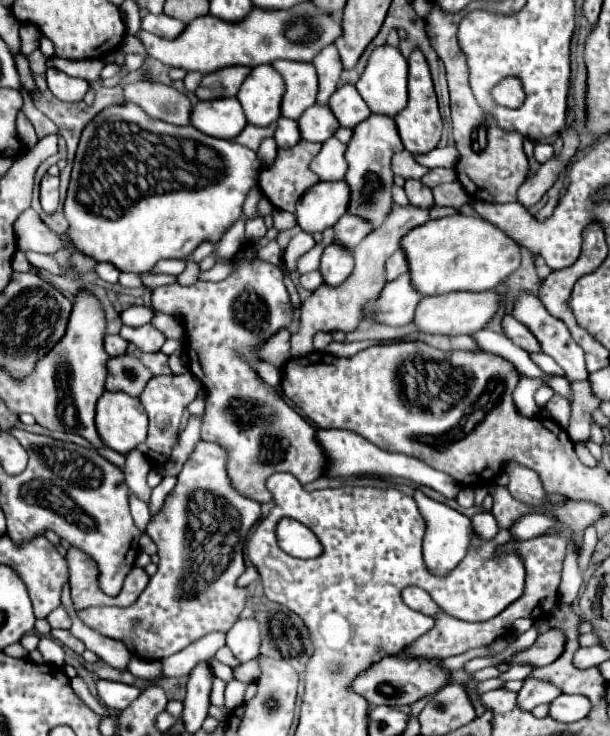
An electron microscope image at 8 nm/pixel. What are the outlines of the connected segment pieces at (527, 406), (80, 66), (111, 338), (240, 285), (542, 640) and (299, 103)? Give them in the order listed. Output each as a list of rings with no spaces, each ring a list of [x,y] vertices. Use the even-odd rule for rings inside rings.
[[[521,375],[521,381],[513,393],[513,399],[515,399],[515,405],[517,409],[521,411],[521,415],[527,415],[527,417],[535,417],[539,413],[539,407],[533,399],[535,391],[543,385],[543,381],[539,379],[529,379],[529,377],[523,377]]]
[[[57,59],[57,63],[49,61],[49,67],[55,67],[69,77],[81,77],[89,83],[97,81],[101,75],[101,69],[105,67],[105,61],[99,59],[79,59],[79,61],[67,61],[67,59]]]
[[[105,335],[103,345],[109,357],[119,357],[127,353],[127,341],[121,335]]]
[[[249,241],[243,243],[239,253],[233,259],[227,259],[227,263],[235,265],[235,271],[227,279],[219,283],[197,281],[189,287],[157,287],[151,295],[151,303],[155,311],[161,311],[165,315],[179,315],[179,319],[185,323],[185,333],[189,337],[189,343],[185,347],[189,355],[189,369],[207,391],[207,409],[201,425],[201,439],[217,443],[227,451],[227,475],[241,495],[257,503],[267,503],[269,491],[265,487],[265,481],[269,475],[277,471],[291,473],[303,485],[307,485],[325,473],[327,459],[325,451],[317,443],[315,425],[311,425],[293,407],[289,407],[273,387],[263,383],[259,375],[241,359],[241,353],[235,351],[235,345],[259,345],[265,339],[269,339],[269,323],[291,323],[293,307],[283,283],[281,269],[267,261],[261,261],[253,243]]]
[[[549,629],[545,635],[537,637],[533,647],[517,653],[513,663],[529,663],[533,667],[543,667],[559,659],[565,649],[565,633],[561,629]]]
[[[277,61],[273,67],[285,79],[285,97],[281,103],[281,115],[299,119],[301,113],[317,99],[317,73],[313,63],[303,61]]]

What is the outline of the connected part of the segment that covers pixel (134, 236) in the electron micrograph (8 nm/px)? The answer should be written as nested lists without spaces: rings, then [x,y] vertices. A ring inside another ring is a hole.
[[[123,103],[123,105],[115,105],[115,107],[109,107],[109,109],[103,109],[83,129],[83,135],[81,135],[81,141],[79,141],[79,149],[75,153],[71,181],[69,181],[67,197],[65,197],[65,203],[63,203],[63,215],[65,215],[67,223],[69,223],[67,247],[77,249],[79,253],[95,259],[97,263],[111,263],[119,271],[125,271],[125,273],[151,271],[159,259],[187,259],[195,251],[195,247],[199,243],[203,243],[205,239],[217,243],[221,239],[221,235],[243,215],[243,209],[241,209],[243,201],[245,201],[249,189],[257,183],[259,169],[261,169],[261,163],[257,159],[257,153],[249,151],[247,147],[241,147],[239,143],[233,143],[233,141],[227,141],[227,139],[209,137],[209,135],[197,131],[193,125],[177,127],[177,125],[153,119],[135,103]]]

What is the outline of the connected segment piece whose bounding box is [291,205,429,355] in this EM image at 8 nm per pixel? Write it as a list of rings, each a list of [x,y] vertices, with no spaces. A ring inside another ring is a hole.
[[[393,205],[389,215],[385,217],[383,225],[377,227],[373,233],[369,233],[355,249],[355,269],[353,273],[337,287],[331,287],[327,283],[321,283],[301,305],[301,319],[299,319],[299,331],[295,335],[291,335],[291,355],[307,355],[311,353],[311,341],[313,335],[319,331],[334,332],[343,331],[345,334],[355,331],[359,327],[359,323],[365,319],[365,305],[375,301],[385,283],[385,261],[401,247],[401,239],[405,233],[409,233],[411,229],[423,225],[425,221],[429,221],[429,207],[415,207],[415,205],[407,205],[407,207],[399,207]]]

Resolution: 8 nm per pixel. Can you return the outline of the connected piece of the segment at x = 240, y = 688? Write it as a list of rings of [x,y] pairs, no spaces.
[[[231,681],[225,689],[225,707],[231,711],[243,703],[243,693],[245,693],[245,683],[241,681]]]

